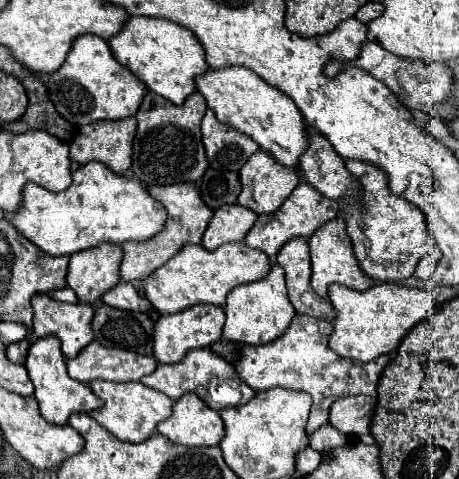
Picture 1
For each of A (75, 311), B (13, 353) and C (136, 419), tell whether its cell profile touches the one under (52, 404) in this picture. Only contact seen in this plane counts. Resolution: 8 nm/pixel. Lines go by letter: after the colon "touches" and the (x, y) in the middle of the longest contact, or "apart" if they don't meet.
A: touches (59, 342)
B: touches (27, 352)
C: touches (98, 397)

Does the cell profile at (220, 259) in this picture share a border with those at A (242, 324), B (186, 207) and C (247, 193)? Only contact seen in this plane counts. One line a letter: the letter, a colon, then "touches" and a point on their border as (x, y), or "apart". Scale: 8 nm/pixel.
A: touches (245, 283)
B: touches (169, 259)
C: apart

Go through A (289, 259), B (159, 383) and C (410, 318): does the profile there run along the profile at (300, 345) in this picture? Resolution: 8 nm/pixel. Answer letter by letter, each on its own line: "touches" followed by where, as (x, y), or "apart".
A: touches (315, 316)
B: touches (243, 379)
C: touches (350, 358)

